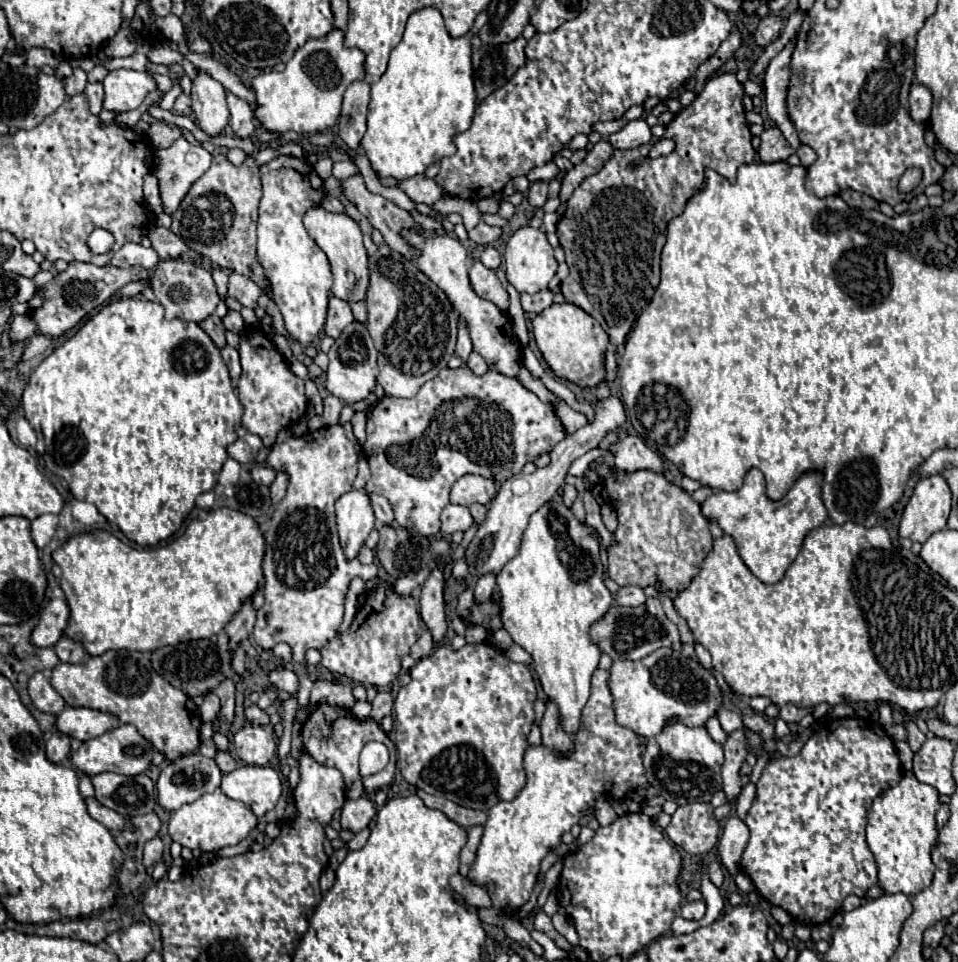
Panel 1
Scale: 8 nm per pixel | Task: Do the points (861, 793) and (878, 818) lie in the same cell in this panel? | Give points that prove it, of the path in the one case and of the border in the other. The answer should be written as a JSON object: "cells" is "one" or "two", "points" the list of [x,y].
{"cells":"two","points":[[875,858],[866,840],[869,811],[875,799],[878,799],[887,789],[895,787],[901,781]]}

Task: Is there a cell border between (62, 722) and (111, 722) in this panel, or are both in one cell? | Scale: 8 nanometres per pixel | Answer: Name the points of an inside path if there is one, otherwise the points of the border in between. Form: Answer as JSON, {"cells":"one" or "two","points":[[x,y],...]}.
{"cells":"one","points":[[86,722]]}

